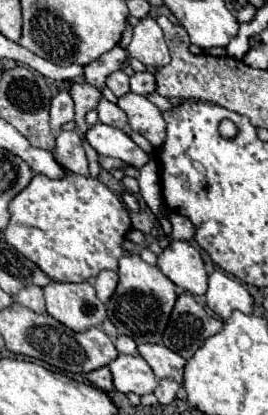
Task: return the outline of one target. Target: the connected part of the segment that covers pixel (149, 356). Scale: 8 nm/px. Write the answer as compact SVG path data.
M139 344L139 356L153 368L157 378L173 378L175 382L183 382L183 366L185 358L175 354L163 344Z

